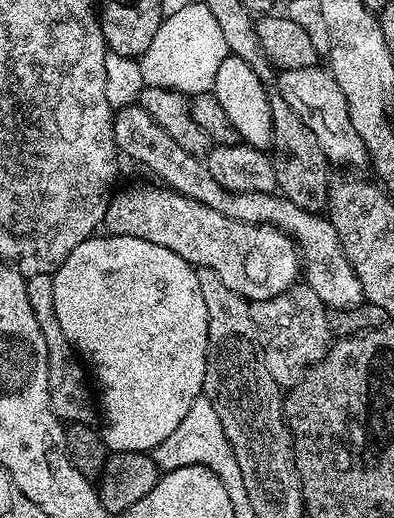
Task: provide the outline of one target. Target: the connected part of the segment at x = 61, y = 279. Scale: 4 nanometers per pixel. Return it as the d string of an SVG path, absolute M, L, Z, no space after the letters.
M92 235L87 237L73 251L69 251L69 259L61 263L61 267L53 274L53 311L57 311L57 323L61 323L61 331L65 331L65 339L74 347L75 352L85 362L90 376L99 380L103 388L101 397L101 432L103 441L111 453L151 453L173 431L177 431L177 423L185 419L189 407L203 393L203 380L207 366L207 332L209 331L209 315L205 307L205 299L201 295L201 283L197 283L196 266L190 265L181 255L173 255L169 247L157 247L157 243L149 243L145 239L133 239L129 235Z

